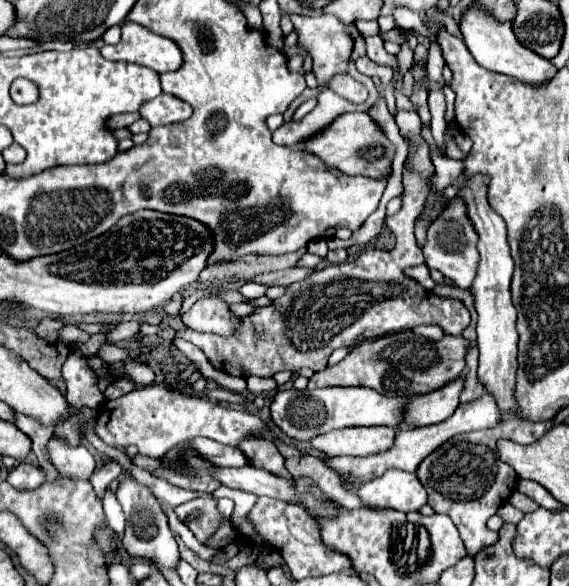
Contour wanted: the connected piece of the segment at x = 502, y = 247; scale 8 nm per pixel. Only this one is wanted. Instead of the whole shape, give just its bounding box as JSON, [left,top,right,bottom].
[460,176,518,412]

